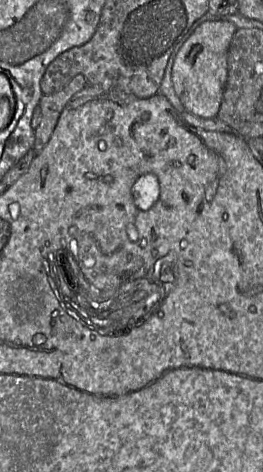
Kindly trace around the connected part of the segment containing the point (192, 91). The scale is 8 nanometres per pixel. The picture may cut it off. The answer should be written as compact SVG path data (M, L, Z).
M223 20L201 23L176 54L172 81L176 95L192 114L211 118L217 116L227 81L227 56L236 26Z

